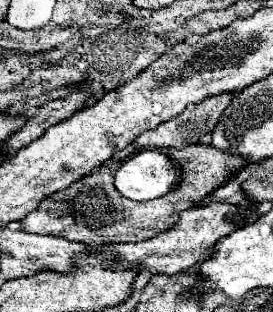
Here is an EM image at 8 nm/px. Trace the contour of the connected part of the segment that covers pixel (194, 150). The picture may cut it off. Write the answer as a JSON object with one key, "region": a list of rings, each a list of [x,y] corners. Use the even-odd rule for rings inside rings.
{"region":[[[190,145],[184,149],[168,149],[164,151],[168,157],[176,159],[182,171],[180,183],[168,191],[164,197],[154,201],[132,201],[124,199],[120,191],[116,191],[112,183],[112,175],[118,163],[108,161],[94,173],[86,175],[84,179],[72,183],[64,191],[50,195],[48,199],[40,201],[36,211],[30,211],[22,223],[22,231],[26,233],[40,233],[40,235],[60,235],[70,241],[86,243],[86,245],[100,245],[100,243],[130,243],[130,241],[146,241],[160,231],[172,227],[178,221],[178,213],[184,209],[194,207],[206,195],[210,195],[216,187],[220,187],[232,171],[238,171],[244,159],[226,155],[210,145]]]}

